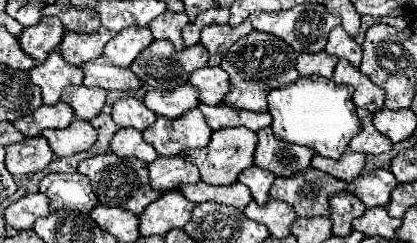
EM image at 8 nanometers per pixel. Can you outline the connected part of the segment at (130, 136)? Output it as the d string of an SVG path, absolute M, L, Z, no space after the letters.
M122 128L114 134L112 142L110 142L110 150L120 156L120 158L128 158L128 156L136 156L144 162L154 162L156 160L156 150L144 142L142 132L134 130L134 128Z

